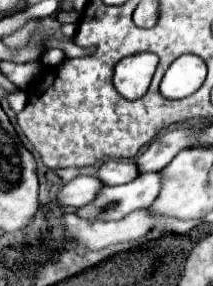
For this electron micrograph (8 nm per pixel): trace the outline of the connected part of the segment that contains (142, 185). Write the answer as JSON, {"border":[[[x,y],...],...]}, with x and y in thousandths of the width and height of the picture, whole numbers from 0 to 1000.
{"border":[[[657,608],[638,629],[563,650],[479,650],[432,706],[357,727],[357,748],[385,769],[563,769],[629,734],[685,727],[751,671],[751,608]]]}

